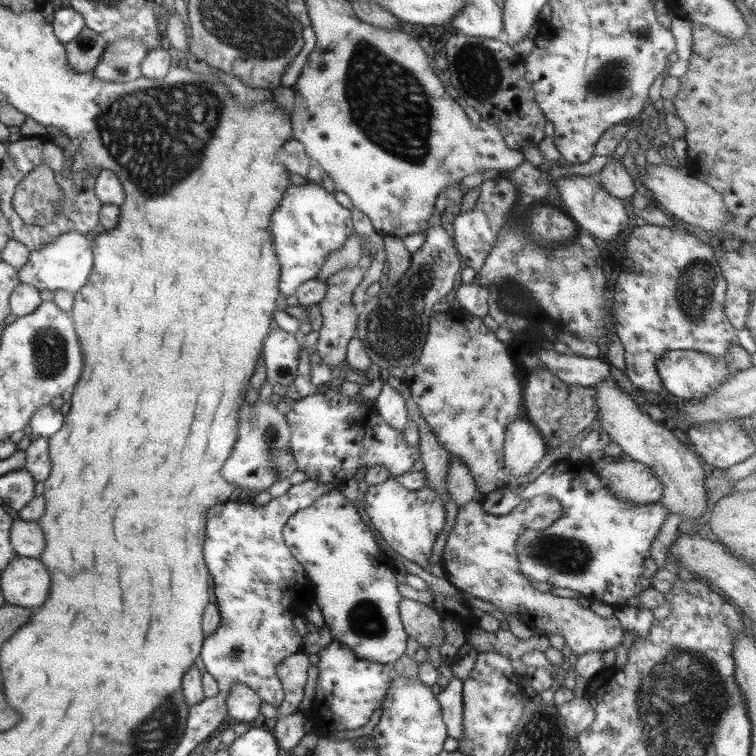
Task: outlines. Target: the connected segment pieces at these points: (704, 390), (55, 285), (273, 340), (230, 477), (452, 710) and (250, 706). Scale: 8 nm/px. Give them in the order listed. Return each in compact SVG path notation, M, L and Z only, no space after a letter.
M673 350L667 351L657 362L656 369L660 376L662 386L680 400L701 400L704 396L707 396L710 392L713 392L716 388L719 388L720 384L723 384L733 373L733 368L730 368L727 362L727 358L712 357L710 354L697 351L684 351Z
M77 231L66 232L57 236L43 248L31 250L27 263L17 271L18 279L20 283L34 286L38 291L45 288L45 290L64 290L77 294L78 290L87 282L92 262L91 236Z
M271 330L262 344L264 381L273 386L287 388L297 376L299 351L297 336L284 330Z
M258 399L254 405L247 405L244 402L238 412L237 434L229 458L221 466L221 478L235 486L235 489L246 491L247 500L251 496L267 492L273 483L281 482L295 472L296 465L288 451L290 439L288 424L270 400L261 402Z
M453 675L435 698L439 703L446 736L459 740L462 735L462 681Z
M236 682L226 696L226 714L233 723L252 722L259 716L260 698L248 686Z

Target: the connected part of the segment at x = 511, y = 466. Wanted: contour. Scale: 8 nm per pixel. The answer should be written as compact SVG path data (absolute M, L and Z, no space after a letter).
M522 413L506 428L503 465L511 477L530 473L541 462L547 446L541 435Z

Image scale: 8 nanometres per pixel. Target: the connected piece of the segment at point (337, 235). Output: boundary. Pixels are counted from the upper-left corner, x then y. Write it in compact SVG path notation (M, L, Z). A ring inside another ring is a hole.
M306 182L304 185L290 185L287 188L277 210L271 215L270 231L273 248L277 260L279 260L280 283L278 284L278 292L285 297L293 296L295 288L301 282L316 278L327 255L337 250L347 240L348 236L355 233L350 210L341 207L333 198L333 194L325 192L317 183L312 182Z

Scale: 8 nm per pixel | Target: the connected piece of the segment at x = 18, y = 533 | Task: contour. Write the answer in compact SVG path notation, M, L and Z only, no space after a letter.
M13 519L9 532L9 543L19 556L38 559L45 546L43 532L37 521Z

